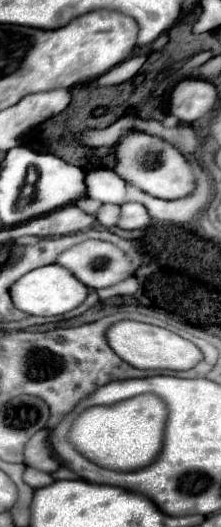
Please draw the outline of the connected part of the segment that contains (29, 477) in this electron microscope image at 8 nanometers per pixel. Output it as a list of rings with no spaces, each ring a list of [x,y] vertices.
[[[26,467],[26,471],[24,471],[24,483],[28,483],[32,489],[40,489],[40,487],[46,487],[46,485],[54,483],[54,479],[52,479],[50,473]]]

